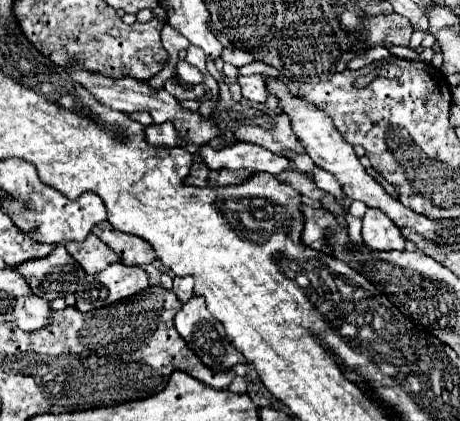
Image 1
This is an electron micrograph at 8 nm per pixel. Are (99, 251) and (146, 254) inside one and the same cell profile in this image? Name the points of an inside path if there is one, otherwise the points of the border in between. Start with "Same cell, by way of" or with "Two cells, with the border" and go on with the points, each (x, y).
Two cells, with the border (92, 232), (104, 241), (118, 257), (121, 257), (121, 262)

